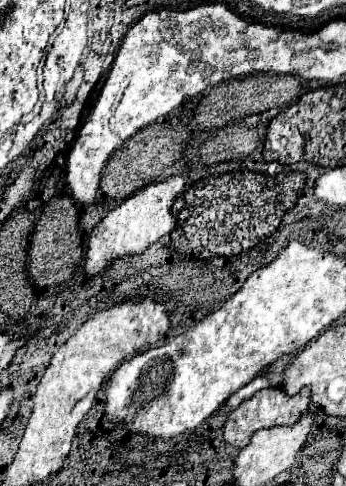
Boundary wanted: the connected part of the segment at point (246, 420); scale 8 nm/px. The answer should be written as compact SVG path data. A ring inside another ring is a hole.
M266 388L256 392L252 398L244 400L226 420L224 424L224 440L236 448L244 448L250 436L260 430L260 428L270 428L270 426L290 426L294 424L302 414L306 414L310 404L310 388L302 388L296 396L284 394L280 388Z

